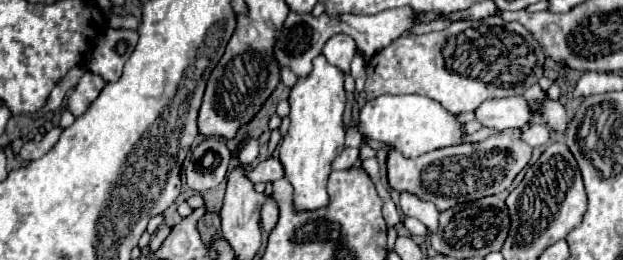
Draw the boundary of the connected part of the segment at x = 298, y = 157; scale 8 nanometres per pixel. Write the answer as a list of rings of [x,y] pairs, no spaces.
[[[317,55],[313,59],[313,71],[307,77],[297,79],[295,87],[289,95],[291,105],[291,127],[279,145],[279,159],[285,167],[285,177],[295,189],[295,207],[301,209],[317,209],[329,203],[329,195],[325,191],[327,177],[331,173],[331,161],[343,151],[345,125],[345,89],[343,89],[343,71],[331,65],[325,55]]]

